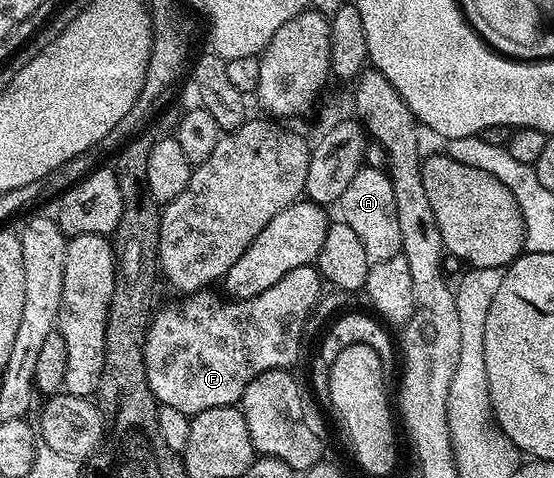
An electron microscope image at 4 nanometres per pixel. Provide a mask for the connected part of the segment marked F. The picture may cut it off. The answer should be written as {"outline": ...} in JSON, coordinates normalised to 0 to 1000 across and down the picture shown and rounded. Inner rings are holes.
{"outline":[[[561,552],[527,561],[527,569],[511,577],[491,603],[453,623],[394,632],[392,619],[379,615],[386,611],[368,605],[323,621],[329,623],[323,632],[307,632],[294,649],[280,646],[264,690],[260,762],[282,839],[348,870],[375,854],[435,843],[440,812],[448,812],[448,803],[455,803],[469,778],[529,768],[545,732],[552,672],[579,615],[581,598],[572,554]]]}

